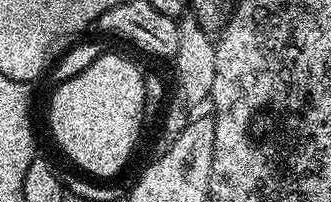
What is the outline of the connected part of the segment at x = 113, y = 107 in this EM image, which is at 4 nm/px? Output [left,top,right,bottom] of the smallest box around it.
[48,52,146,178]

